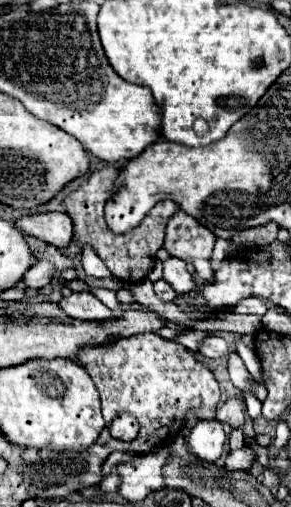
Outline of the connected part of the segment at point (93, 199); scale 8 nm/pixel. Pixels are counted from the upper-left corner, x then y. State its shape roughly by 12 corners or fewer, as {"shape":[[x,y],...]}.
{"shape":[[117,166],[95,170],[63,198],[79,248],[115,278],[139,284],[155,266],[169,218],[161,200],[127,234],[111,234],[103,206]]}

